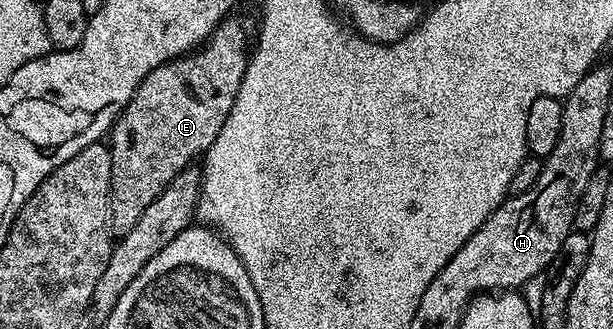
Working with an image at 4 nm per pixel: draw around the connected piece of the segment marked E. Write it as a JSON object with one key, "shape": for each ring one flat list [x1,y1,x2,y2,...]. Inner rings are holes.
{"shape":[[228,17,220,23,202,47,163,63,153,69,141,81,141,85,133,93,133,97,125,105,123,112,115,119,115,124,109,132,109,146,113,173,111,174,111,229,116,236,121,237,137,225,141,213,187,167,192,166,213,145,222,123,230,115,237,91,245,75,249,46,247,47,247,31,243,23,236,17]]}

